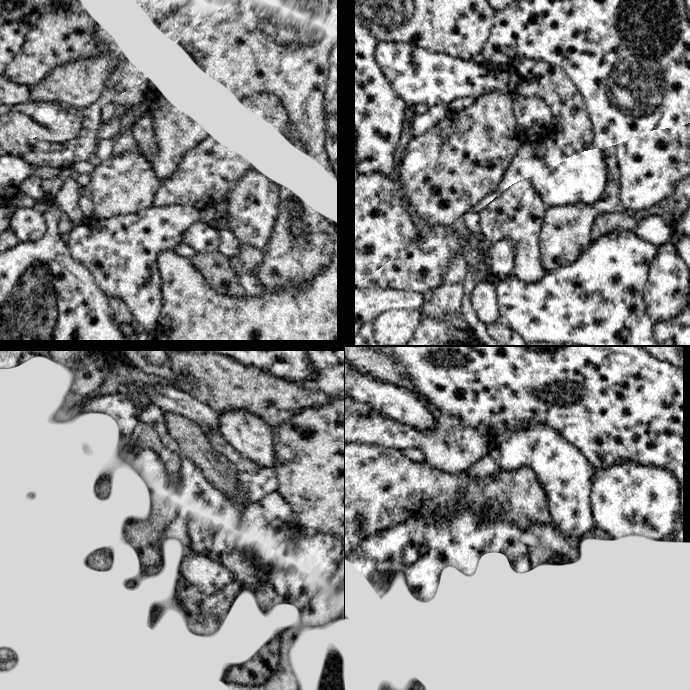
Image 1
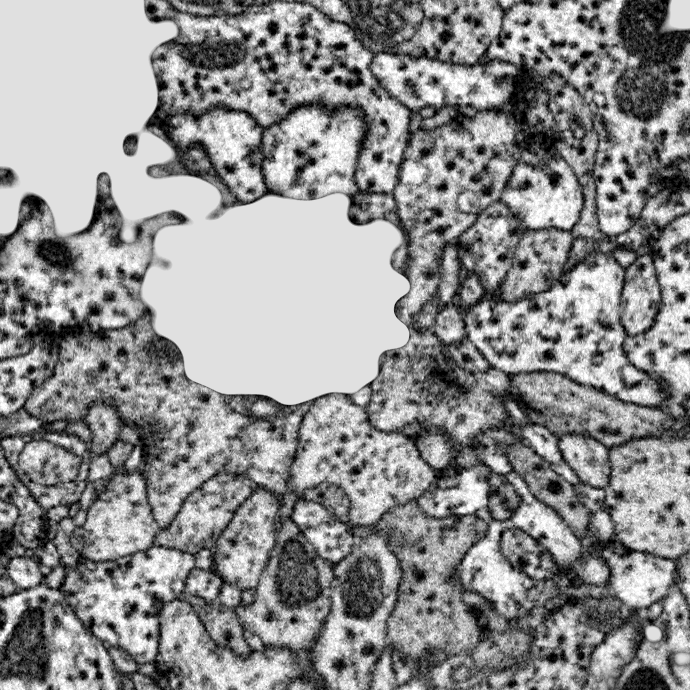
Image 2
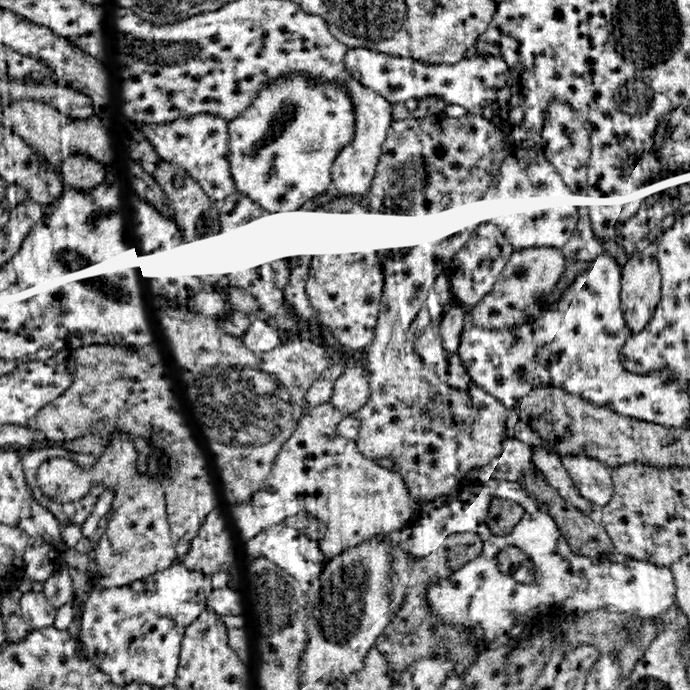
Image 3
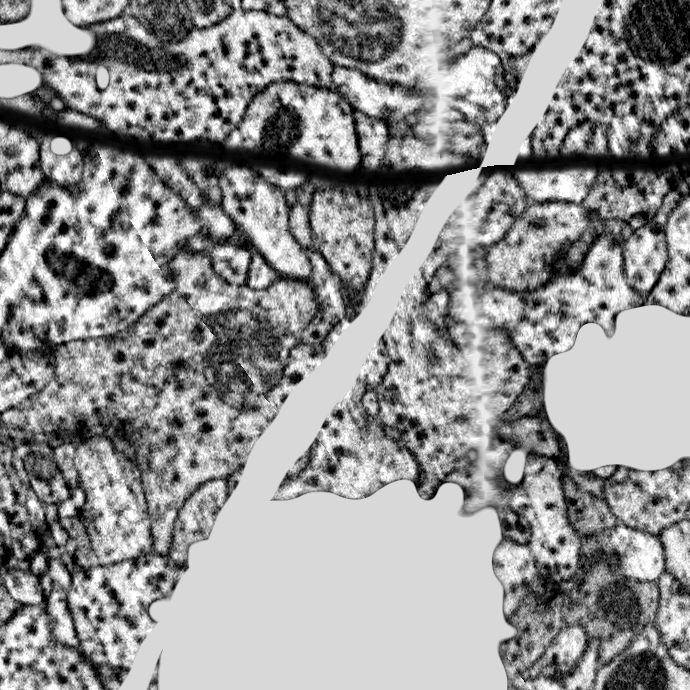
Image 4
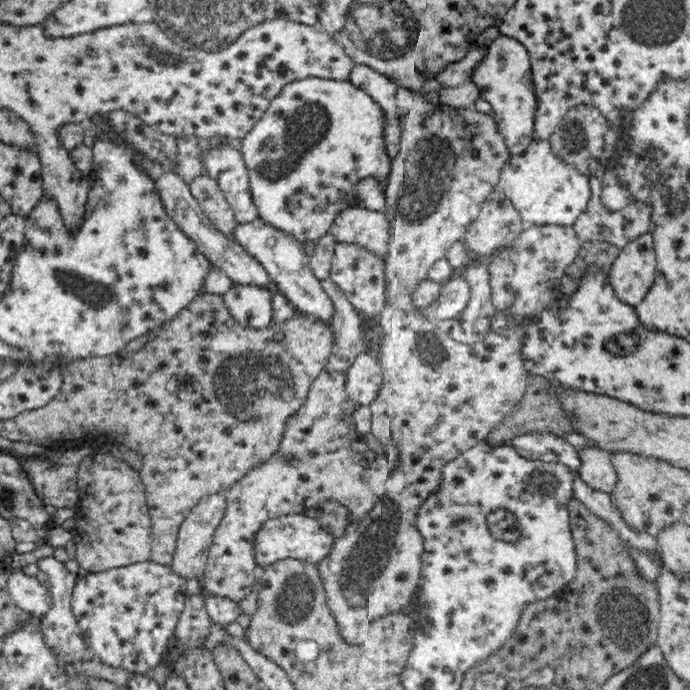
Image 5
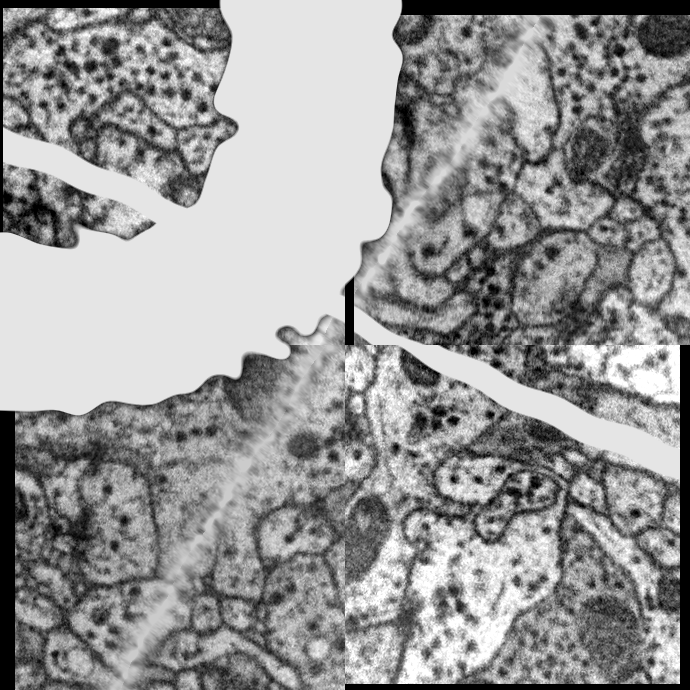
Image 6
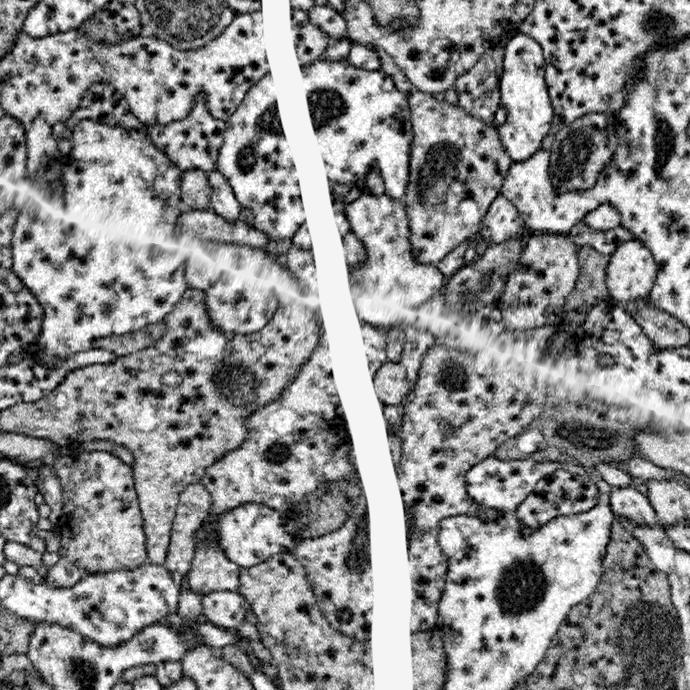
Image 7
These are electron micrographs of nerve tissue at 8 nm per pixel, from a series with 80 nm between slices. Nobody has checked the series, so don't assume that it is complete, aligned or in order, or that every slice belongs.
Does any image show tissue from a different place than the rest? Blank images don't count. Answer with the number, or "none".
none

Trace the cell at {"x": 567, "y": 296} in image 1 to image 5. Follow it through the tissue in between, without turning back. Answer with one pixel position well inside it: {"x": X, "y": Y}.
{"x": 566, "y": 344}

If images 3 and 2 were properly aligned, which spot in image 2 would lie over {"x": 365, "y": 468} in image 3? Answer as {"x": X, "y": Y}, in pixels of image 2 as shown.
{"x": 378, "y": 439}

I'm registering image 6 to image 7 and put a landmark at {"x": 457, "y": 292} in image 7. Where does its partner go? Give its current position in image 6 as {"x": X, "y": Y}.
{"x": 467, "y": 293}

